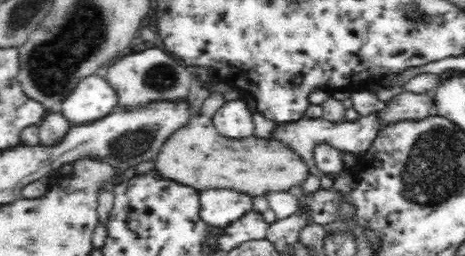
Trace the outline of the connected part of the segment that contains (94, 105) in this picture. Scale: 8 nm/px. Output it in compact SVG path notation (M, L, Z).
M86 76L80 80L62 102L62 112L74 124L88 124L100 120L118 108L118 89L110 86L102 76Z

